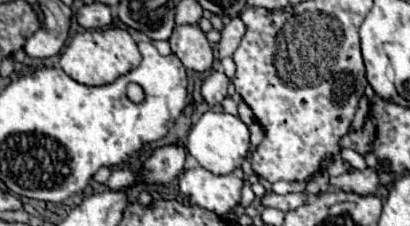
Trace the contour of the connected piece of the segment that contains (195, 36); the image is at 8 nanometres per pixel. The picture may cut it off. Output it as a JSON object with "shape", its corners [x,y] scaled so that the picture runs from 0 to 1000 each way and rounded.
{"shape":[[[432,111],[417,173],[417,226],[456,305],[505,314],[520,279],[520,217],[485,111]]]}

